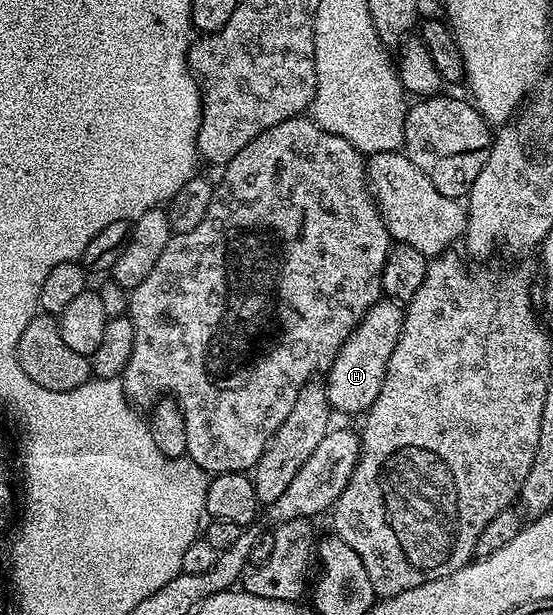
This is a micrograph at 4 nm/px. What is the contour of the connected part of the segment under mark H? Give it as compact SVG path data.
M383 298L372 308L368 308L365 315L359 319L359 324L335 355L335 361L331 363L325 376L328 402L336 413L339 411L363 414L373 406L381 390L385 370L389 366L393 346L397 346L397 338L401 334L403 313L404 309L396 301Z

